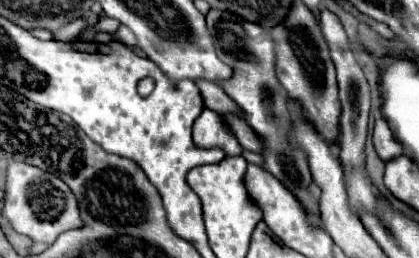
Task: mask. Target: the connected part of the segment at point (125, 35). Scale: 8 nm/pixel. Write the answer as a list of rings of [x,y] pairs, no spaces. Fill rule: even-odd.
[[[120,24],[120,28],[116,30],[116,40],[126,42],[126,46],[136,46],[136,36],[130,28],[126,28],[124,24]]]

